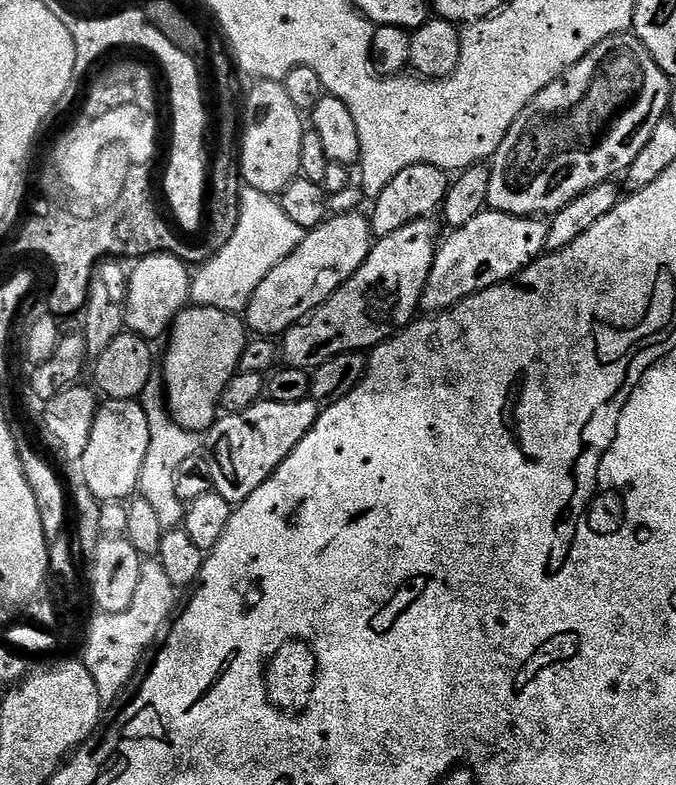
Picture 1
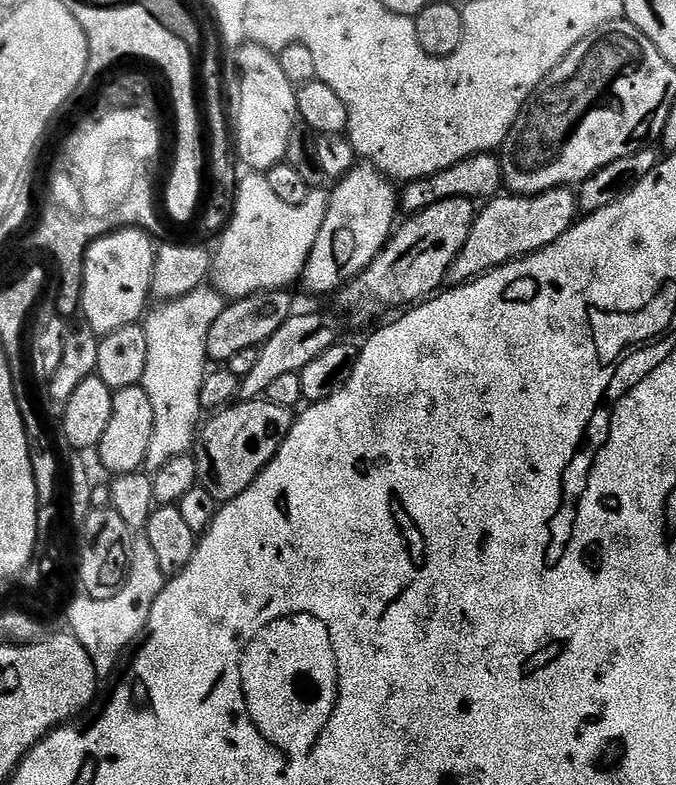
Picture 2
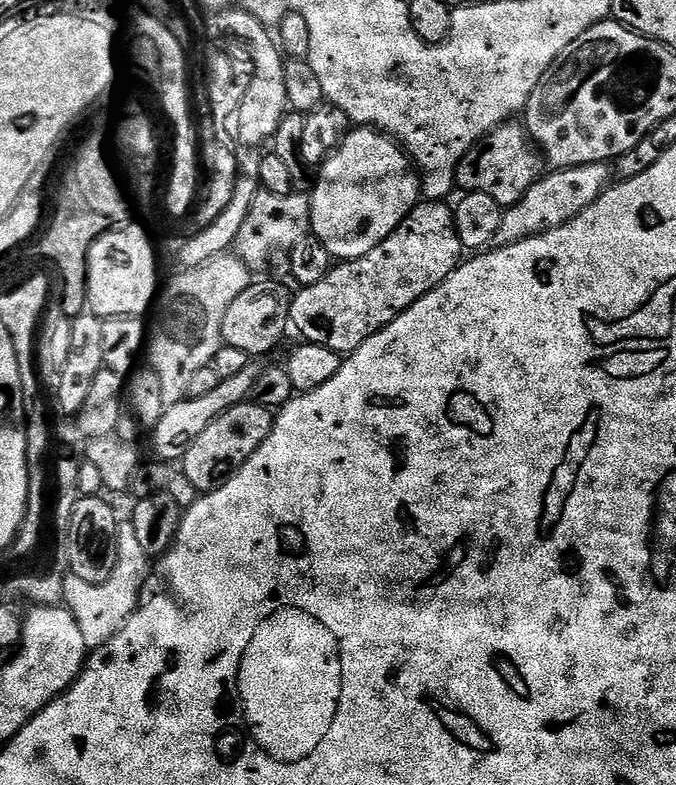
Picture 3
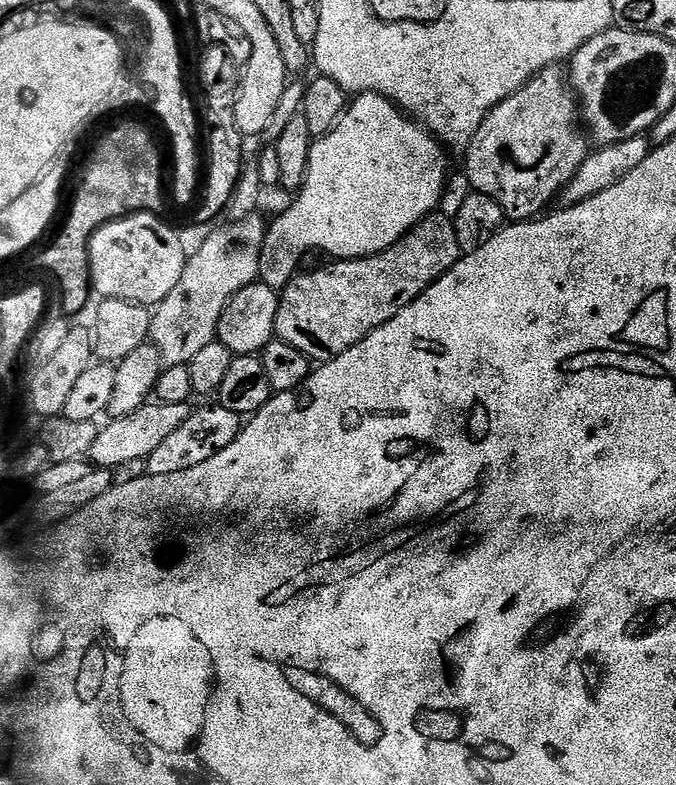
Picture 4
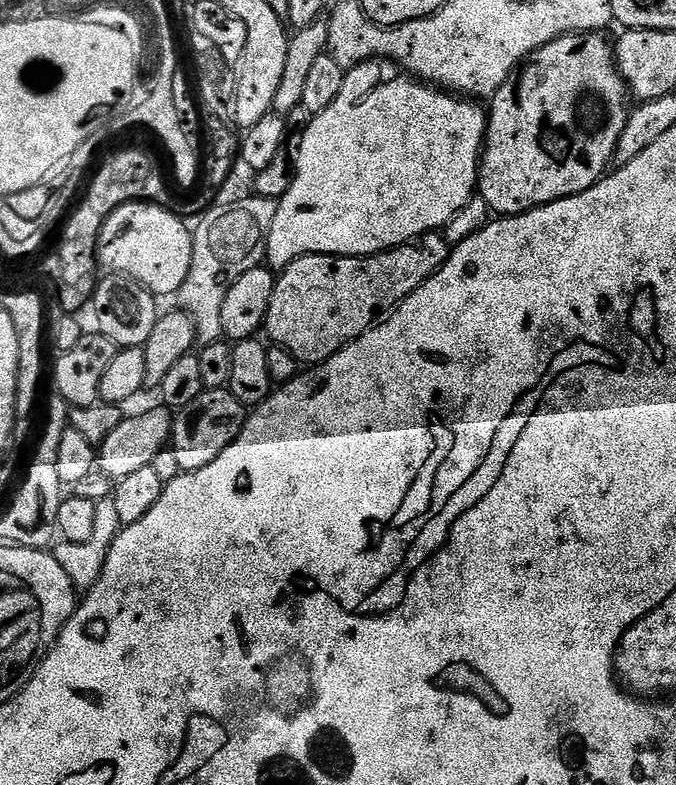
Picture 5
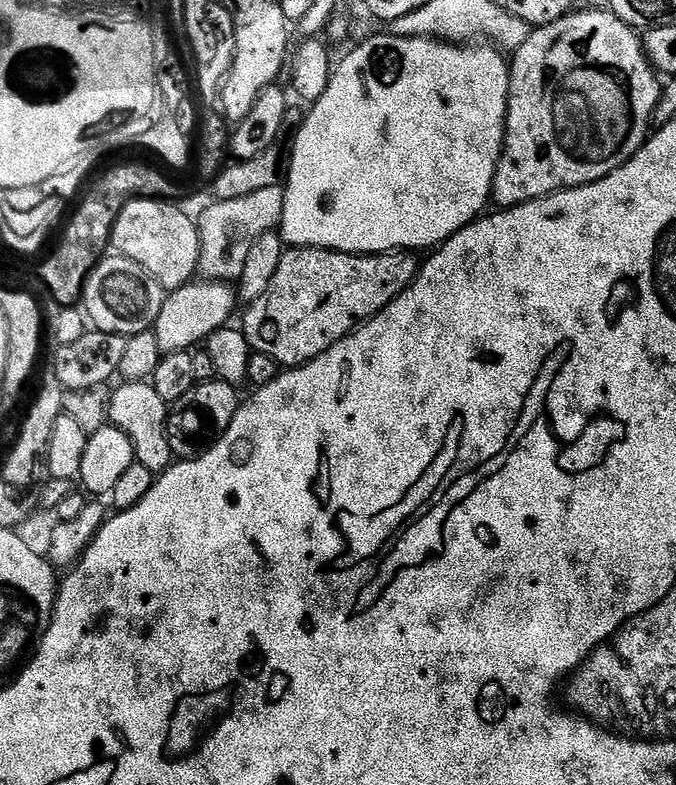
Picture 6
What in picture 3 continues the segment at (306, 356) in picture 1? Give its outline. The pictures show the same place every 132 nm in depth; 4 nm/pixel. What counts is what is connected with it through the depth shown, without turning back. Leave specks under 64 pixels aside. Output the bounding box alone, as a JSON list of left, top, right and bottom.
[151,362,261,462]

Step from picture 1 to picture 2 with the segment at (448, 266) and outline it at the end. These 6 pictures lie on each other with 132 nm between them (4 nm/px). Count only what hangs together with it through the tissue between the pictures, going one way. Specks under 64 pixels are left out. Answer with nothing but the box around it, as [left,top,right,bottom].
[447,187,578,286]

